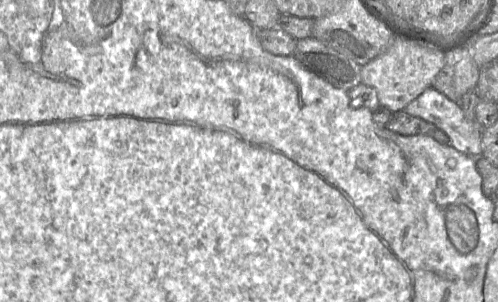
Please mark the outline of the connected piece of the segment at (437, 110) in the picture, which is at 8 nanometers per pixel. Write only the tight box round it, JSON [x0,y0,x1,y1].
[404,87,482,158]

